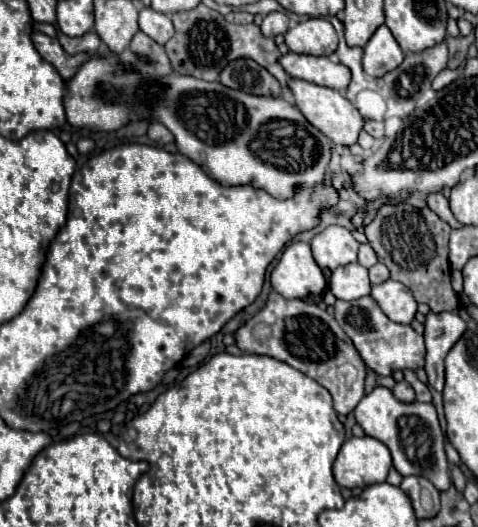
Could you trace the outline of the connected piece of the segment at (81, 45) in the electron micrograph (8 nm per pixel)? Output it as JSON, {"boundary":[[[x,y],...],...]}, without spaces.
{"boundary":[[[95,31],[87,33],[87,37],[67,37],[67,35],[59,35],[59,43],[61,47],[69,53],[69,55],[77,55],[77,53],[93,53],[97,49],[101,49],[101,39],[97,37]]]}

